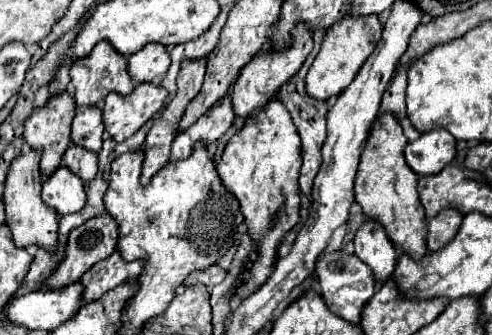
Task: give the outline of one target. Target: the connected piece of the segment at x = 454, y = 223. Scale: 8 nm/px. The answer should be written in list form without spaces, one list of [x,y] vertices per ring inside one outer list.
[[[443,208],[437,216],[433,216],[429,220],[429,234],[427,234],[429,250],[435,252],[447,246],[455,238],[461,222],[463,222],[463,214],[455,208]]]

